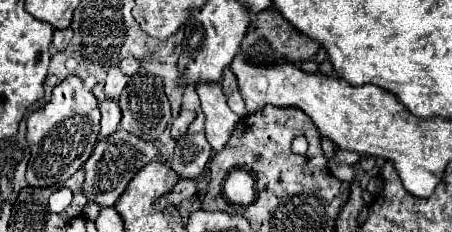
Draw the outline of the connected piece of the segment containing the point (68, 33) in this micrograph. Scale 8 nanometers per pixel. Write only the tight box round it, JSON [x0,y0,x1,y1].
[53,29,73,51]

